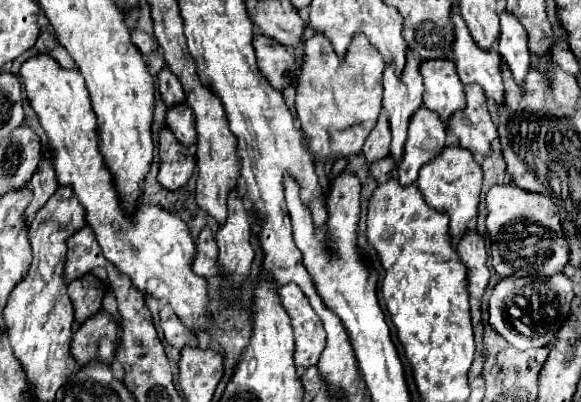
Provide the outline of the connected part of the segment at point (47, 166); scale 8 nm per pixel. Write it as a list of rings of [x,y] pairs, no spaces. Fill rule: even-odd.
[[[42,158],[42,162],[38,164],[32,180],[30,180],[30,188],[34,192],[34,198],[30,202],[30,206],[26,208],[26,218],[30,220],[44,204],[46,200],[56,192],[58,188],[58,180],[52,168],[52,160],[50,158]]]

